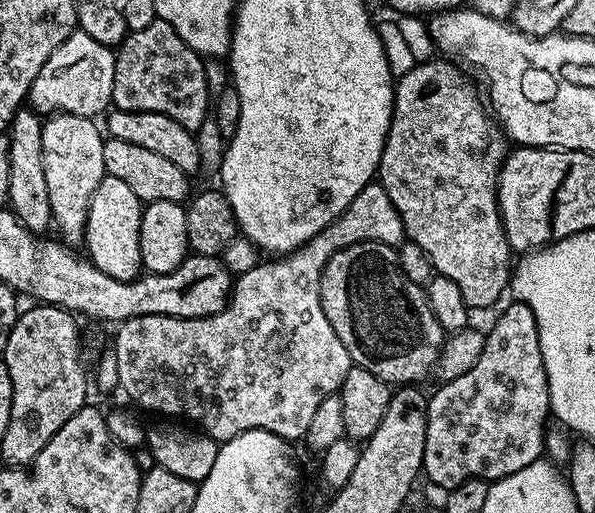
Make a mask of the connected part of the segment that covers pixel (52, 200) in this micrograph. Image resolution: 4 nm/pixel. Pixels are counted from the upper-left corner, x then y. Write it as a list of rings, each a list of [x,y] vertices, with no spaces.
[[[56,113],[43,121],[41,147],[45,159],[45,187],[49,187],[49,203],[54,224],[64,233],[66,244],[78,246],[85,233],[87,208],[93,191],[105,175],[103,167],[104,134],[90,117],[72,113]]]

